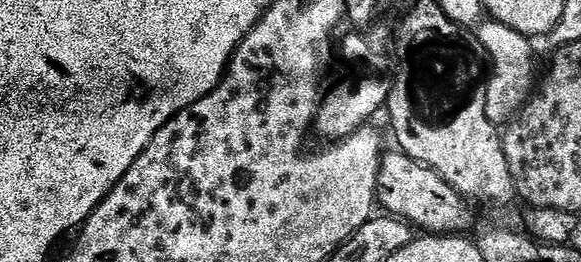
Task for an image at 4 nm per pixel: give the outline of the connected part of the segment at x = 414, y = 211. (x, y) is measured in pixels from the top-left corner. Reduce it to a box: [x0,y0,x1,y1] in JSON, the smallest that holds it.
[379,152,473,235]

